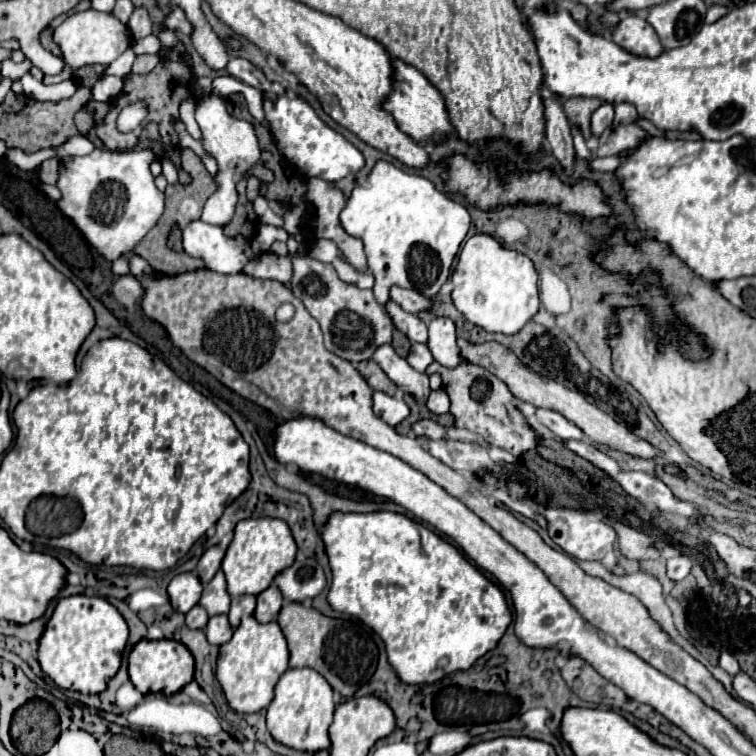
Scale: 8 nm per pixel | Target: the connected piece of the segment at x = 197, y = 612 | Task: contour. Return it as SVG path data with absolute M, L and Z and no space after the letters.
M193 606L189 612L187 612L187 626L189 628L205 628L207 626L207 620L209 620L209 616L207 616L207 612L205 612L205 608L203 606Z

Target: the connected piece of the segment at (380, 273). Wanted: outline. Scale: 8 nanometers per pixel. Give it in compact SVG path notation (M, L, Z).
M379 160L365 184L357 184L341 212L341 226L365 246L367 266L373 272L373 292L385 304L391 286L413 288L425 296L435 296L451 272L453 258L467 236L471 216L465 206L437 190L421 175L403 172L391 162Z

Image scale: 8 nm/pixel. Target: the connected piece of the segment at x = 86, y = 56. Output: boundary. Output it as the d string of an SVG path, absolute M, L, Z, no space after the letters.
M85 10L71 14L61 26L55 28L53 34L55 44L63 52L63 60L71 68L81 68L85 64L111 64L119 54L123 54L131 46L131 32L127 26L123 26L113 14L103 14L97 10Z

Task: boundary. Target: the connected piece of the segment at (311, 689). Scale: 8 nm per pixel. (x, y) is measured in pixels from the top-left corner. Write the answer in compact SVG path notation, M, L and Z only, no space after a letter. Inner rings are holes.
M287 668L275 686L275 698L267 708L267 730L277 742L295 750L327 750L331 746L327 728L333 722L333 710L333 690L317 670Z

